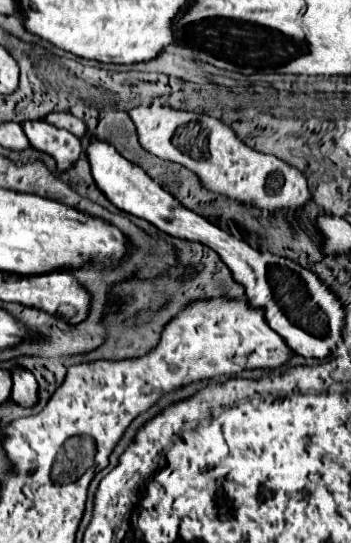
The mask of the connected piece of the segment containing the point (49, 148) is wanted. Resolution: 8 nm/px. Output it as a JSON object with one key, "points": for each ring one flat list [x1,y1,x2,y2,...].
{"points":[[26,121,22,129,36,151,50,155,58,171,68,171,80,157,80,141,72,133,58,129,46,121]]}

